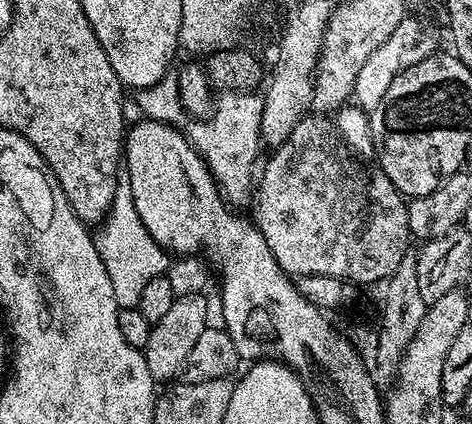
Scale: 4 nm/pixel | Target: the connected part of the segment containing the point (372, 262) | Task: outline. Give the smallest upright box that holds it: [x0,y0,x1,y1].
[255,115,411,287]

